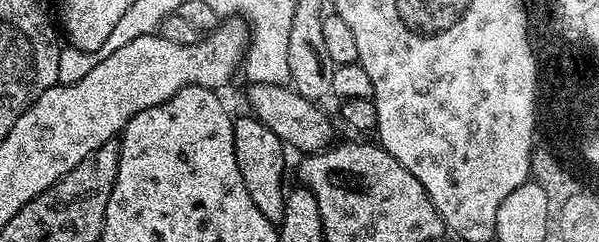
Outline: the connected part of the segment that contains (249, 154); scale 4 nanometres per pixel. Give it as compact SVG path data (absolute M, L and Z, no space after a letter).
M253 116L234 118L234 151L236 164L240 164L240 176L244 176L244 188L252 196L252 204L264 212L264 216L272 223L278 224L285 214L285 202L288 193L286 186L286 154L288 147L285 142Z

